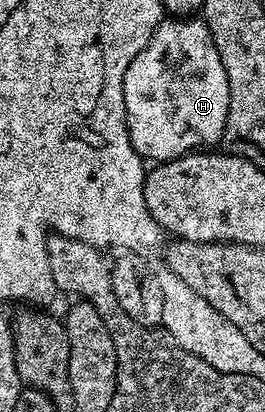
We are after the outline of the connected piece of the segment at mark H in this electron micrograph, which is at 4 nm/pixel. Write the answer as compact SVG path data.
M164 18L154 30L152 40L130 62L124 79L126 126L130 142L139 156L148 162L177 160L189 152L207 149L221 143L226 114L230 106L230 82L218 58L218 46L200 18Z

